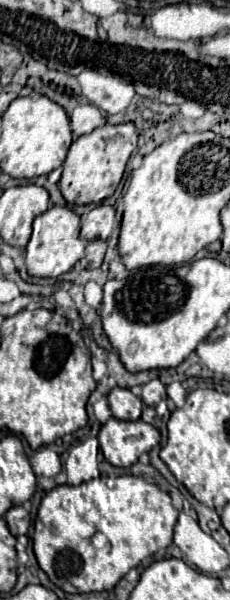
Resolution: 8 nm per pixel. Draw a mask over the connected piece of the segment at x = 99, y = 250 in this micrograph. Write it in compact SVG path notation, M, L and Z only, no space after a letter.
M94 239L94 241L90 241L87 244L85 249L85 257L90 268L96 269L101 266L106 249L106 242L101 239Z

